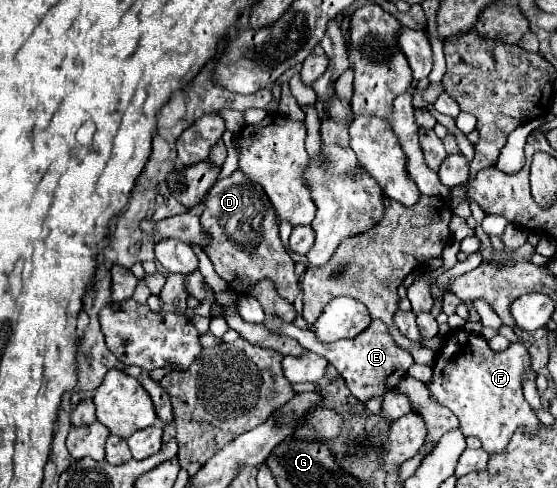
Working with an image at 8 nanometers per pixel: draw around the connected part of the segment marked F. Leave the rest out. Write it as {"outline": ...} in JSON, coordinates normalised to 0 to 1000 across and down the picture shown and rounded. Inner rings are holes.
{"outline":[[[817,676],[813,684],[803,689],[799,709],[785,725],[785,738],[777,750],[777,779],[770,787],[770,799],[774,799],[774,811],[788,828],[803,832],[824,857],[824,877],[835,893],[856,893],[864,902],[871,926],[892,930],[892,926],[907,922],[907,910],[914,910],[914,902],[932,869],[946,873],[946,885],[964,885],[964,877],[971,869],[964,861],[964,852],[957,848],[957,836],[939,816],[935,766],[946,754],[953,754],[953,738],[950,738],[943,709],[917,705],[907,721],[885,721],[864,689],[838,684],[835,676]]]}

